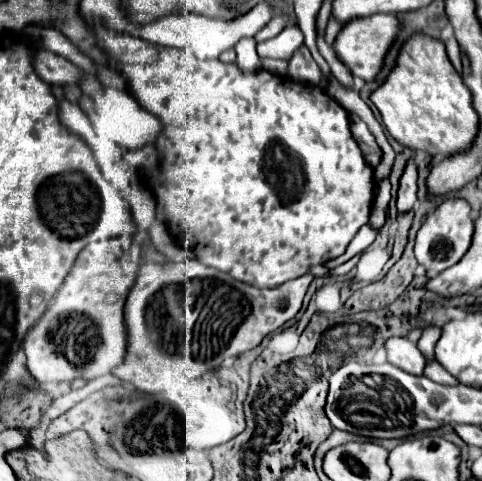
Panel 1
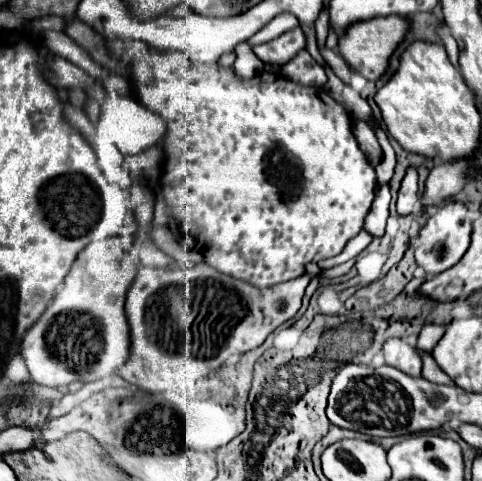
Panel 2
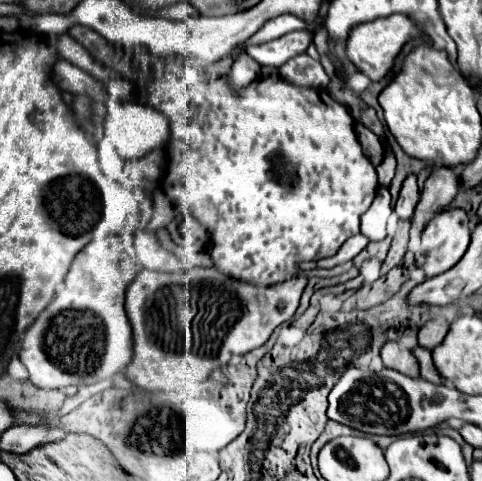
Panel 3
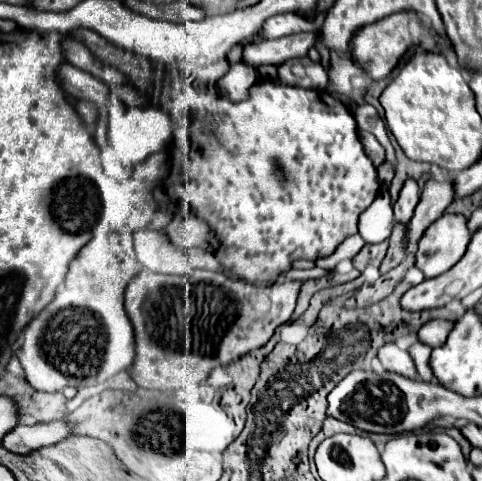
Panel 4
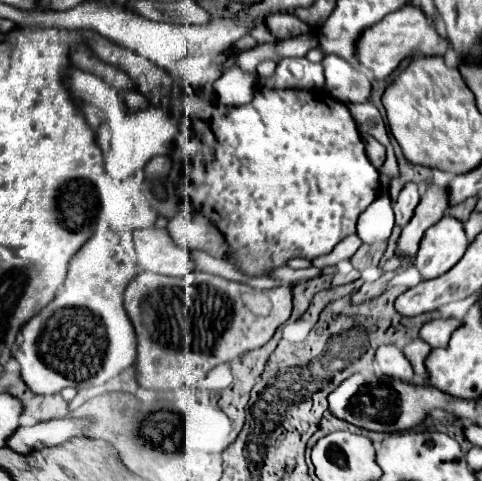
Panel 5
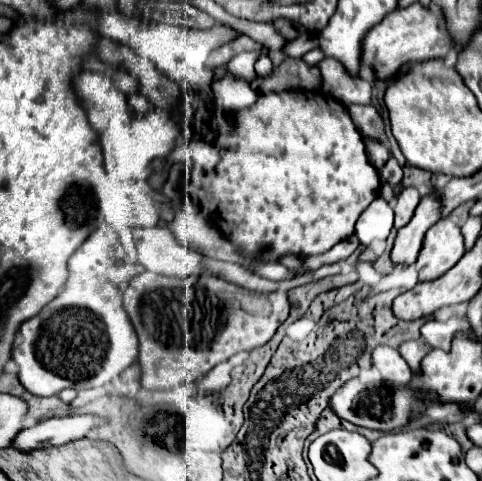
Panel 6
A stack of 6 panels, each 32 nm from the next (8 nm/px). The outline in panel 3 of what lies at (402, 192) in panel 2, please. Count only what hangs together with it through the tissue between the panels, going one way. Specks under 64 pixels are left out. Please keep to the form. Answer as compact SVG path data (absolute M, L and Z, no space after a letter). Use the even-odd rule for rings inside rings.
M408 174L404 184L402 184L398 202L396 202L396 214L400 218L410 218L416 210L418 200L420 200L420 192L418 192L418 184L416 184L416 176Z

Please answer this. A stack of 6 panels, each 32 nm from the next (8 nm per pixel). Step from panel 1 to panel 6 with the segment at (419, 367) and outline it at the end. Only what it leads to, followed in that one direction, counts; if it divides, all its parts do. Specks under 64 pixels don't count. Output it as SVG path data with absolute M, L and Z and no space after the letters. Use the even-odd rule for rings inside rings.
M378 346L372 352L372 362L374 362L374 366L378 366L378 370L386 382L404 386L412 380L412 370L410 370L408 362L400 356L398 348Z

